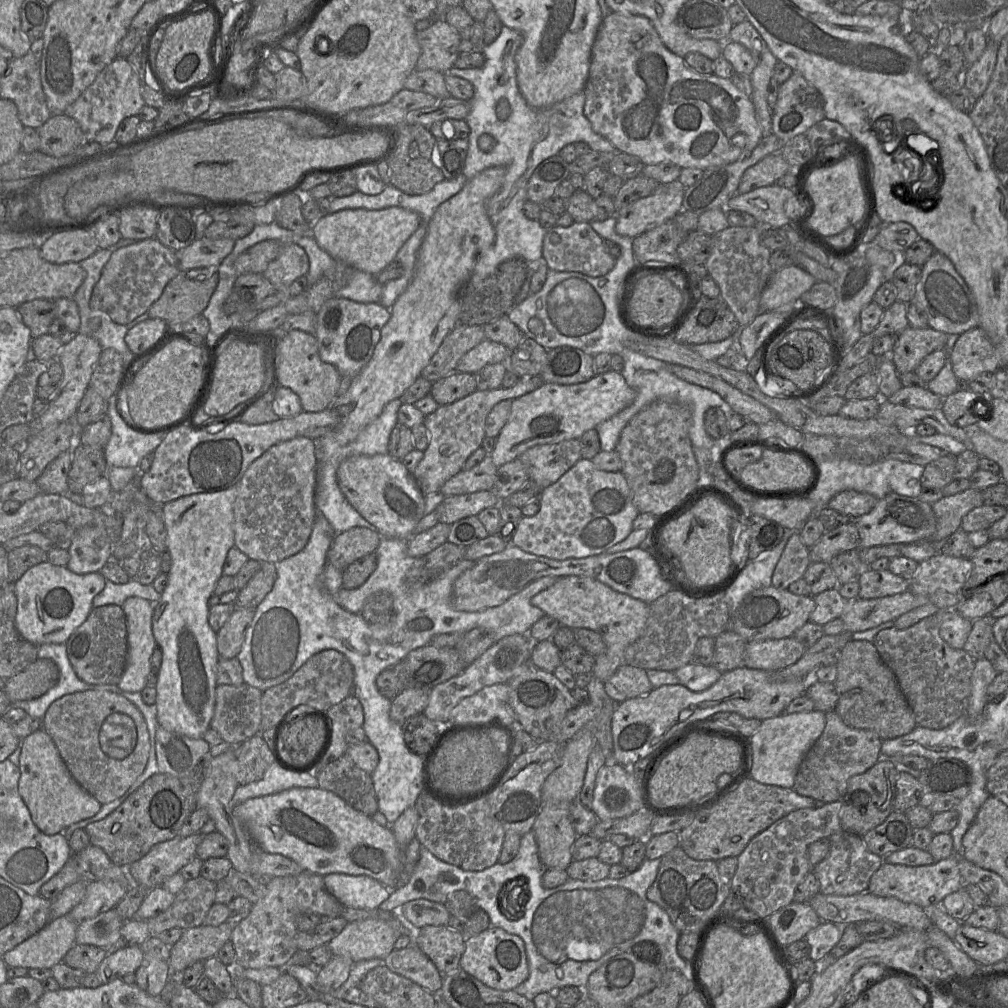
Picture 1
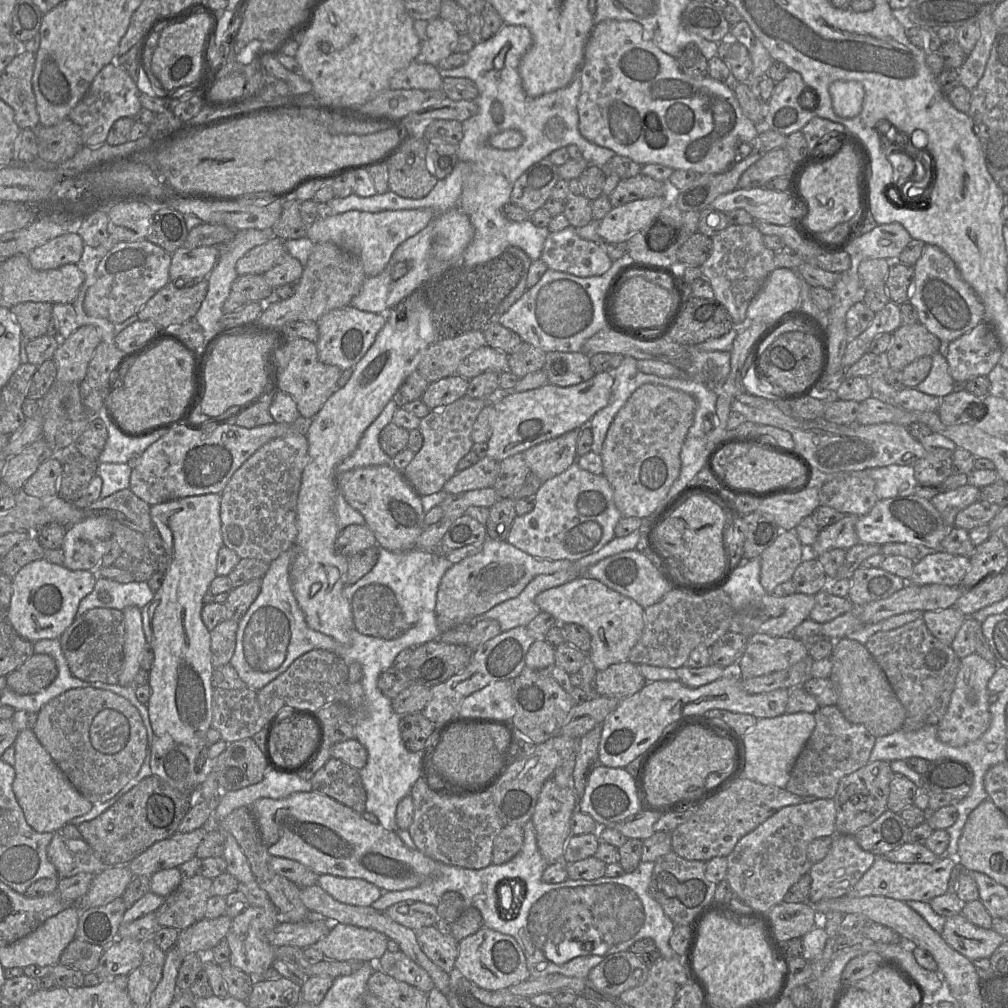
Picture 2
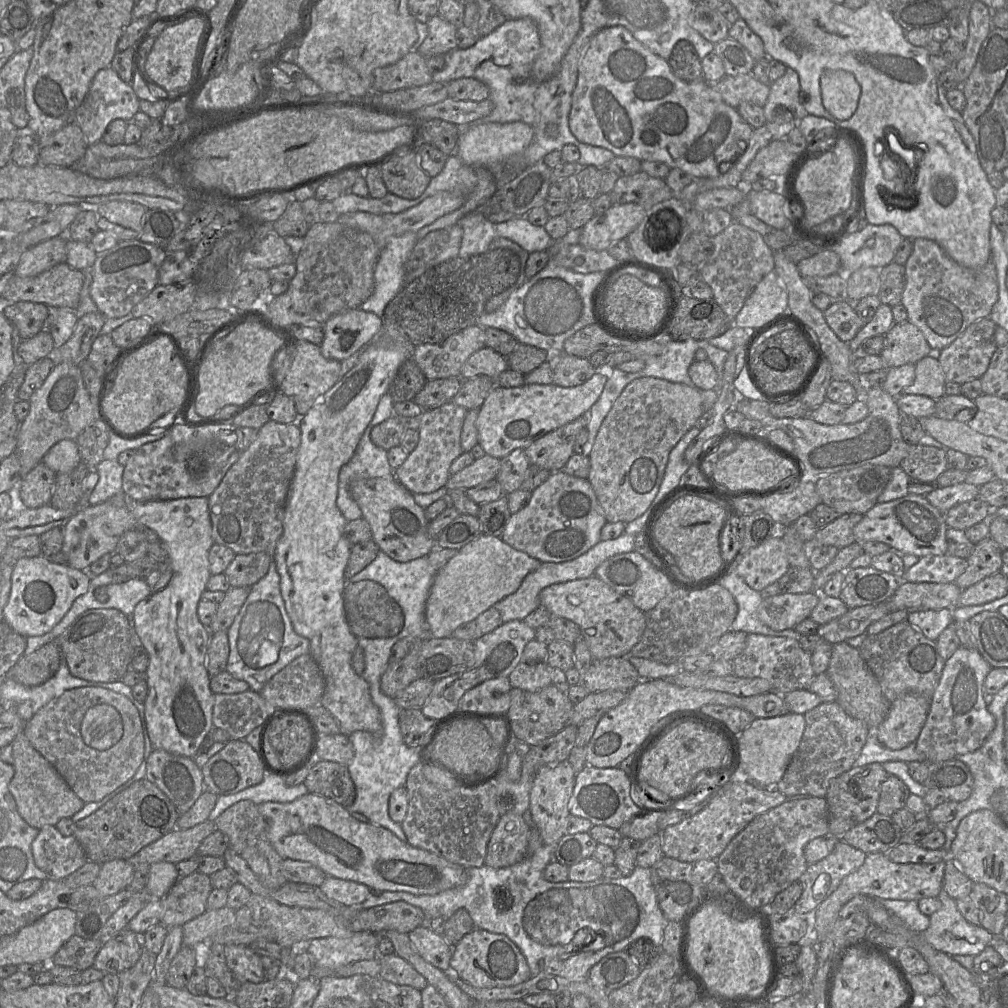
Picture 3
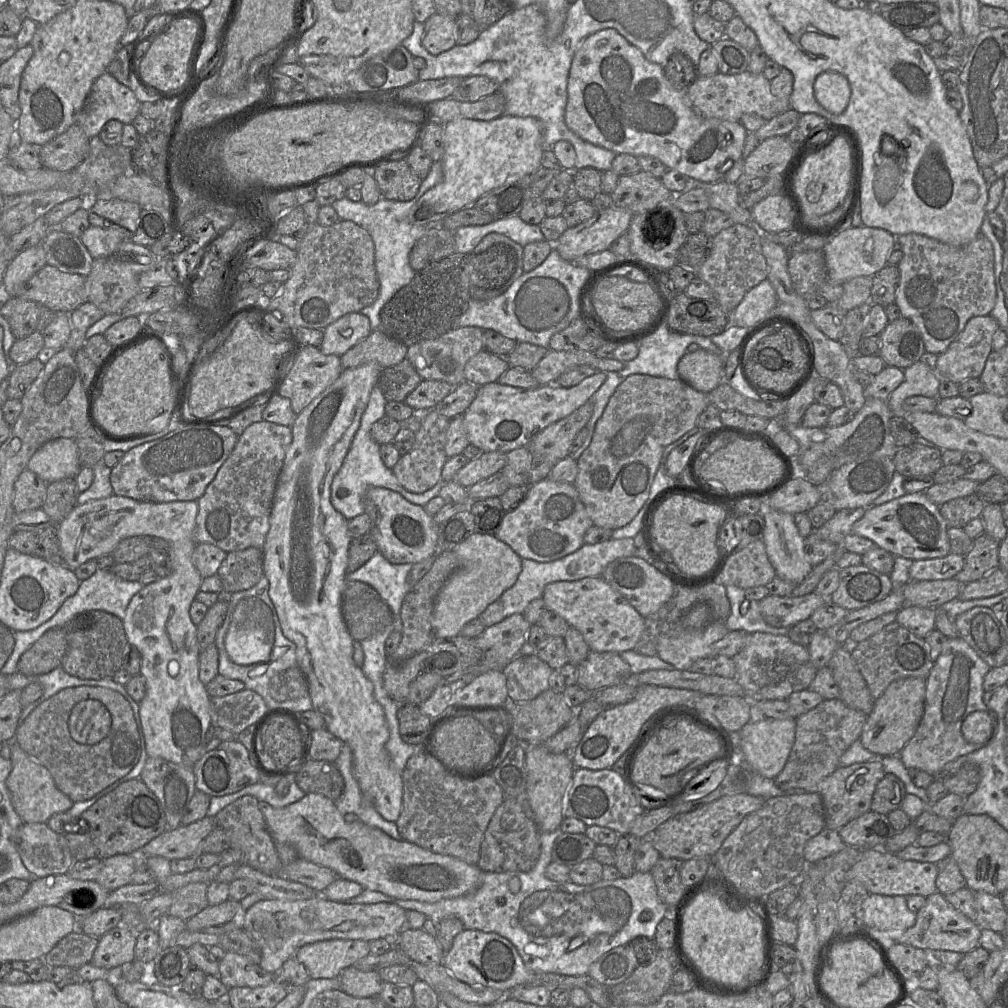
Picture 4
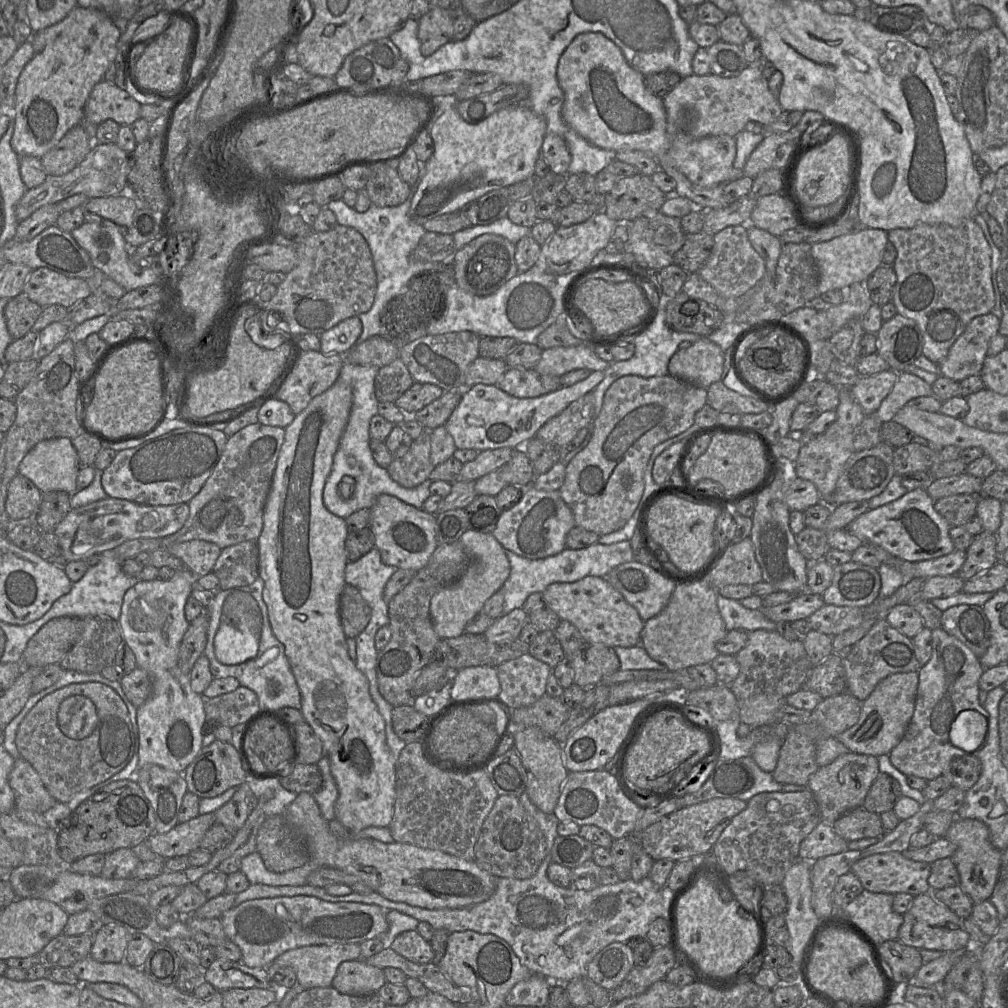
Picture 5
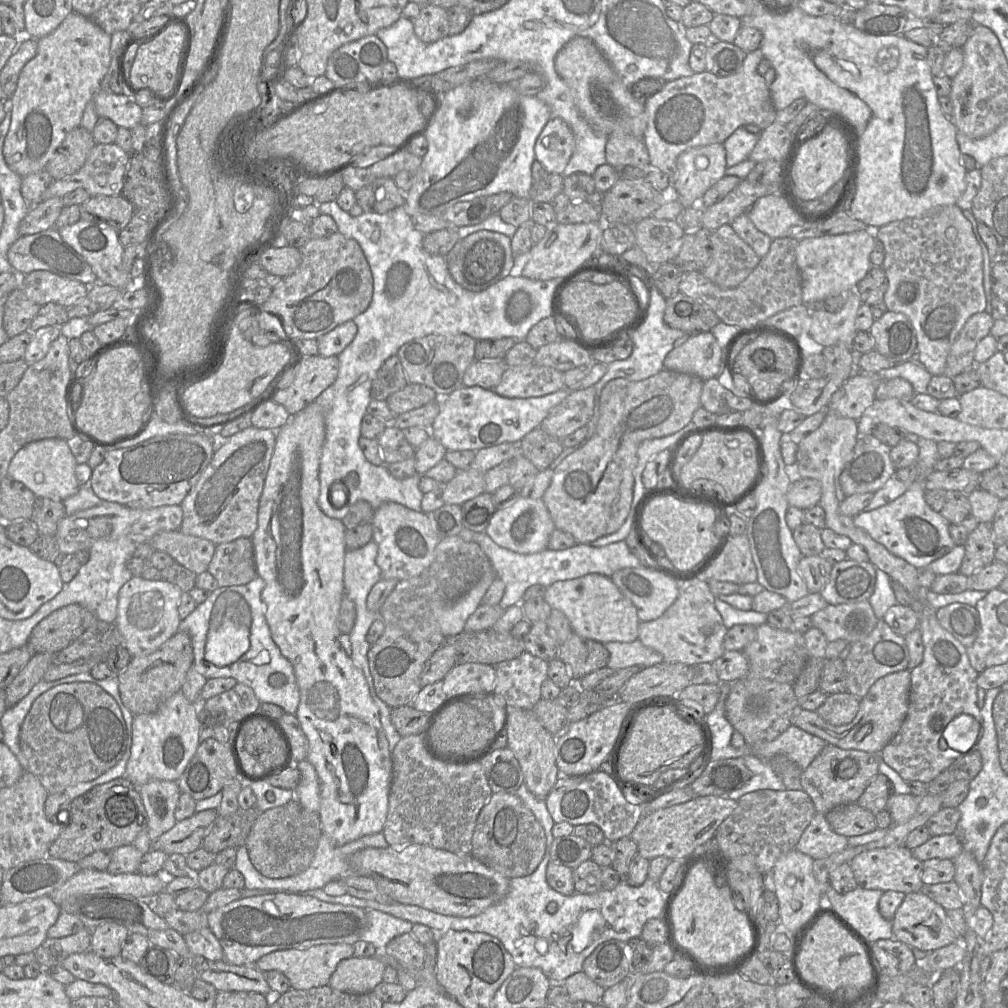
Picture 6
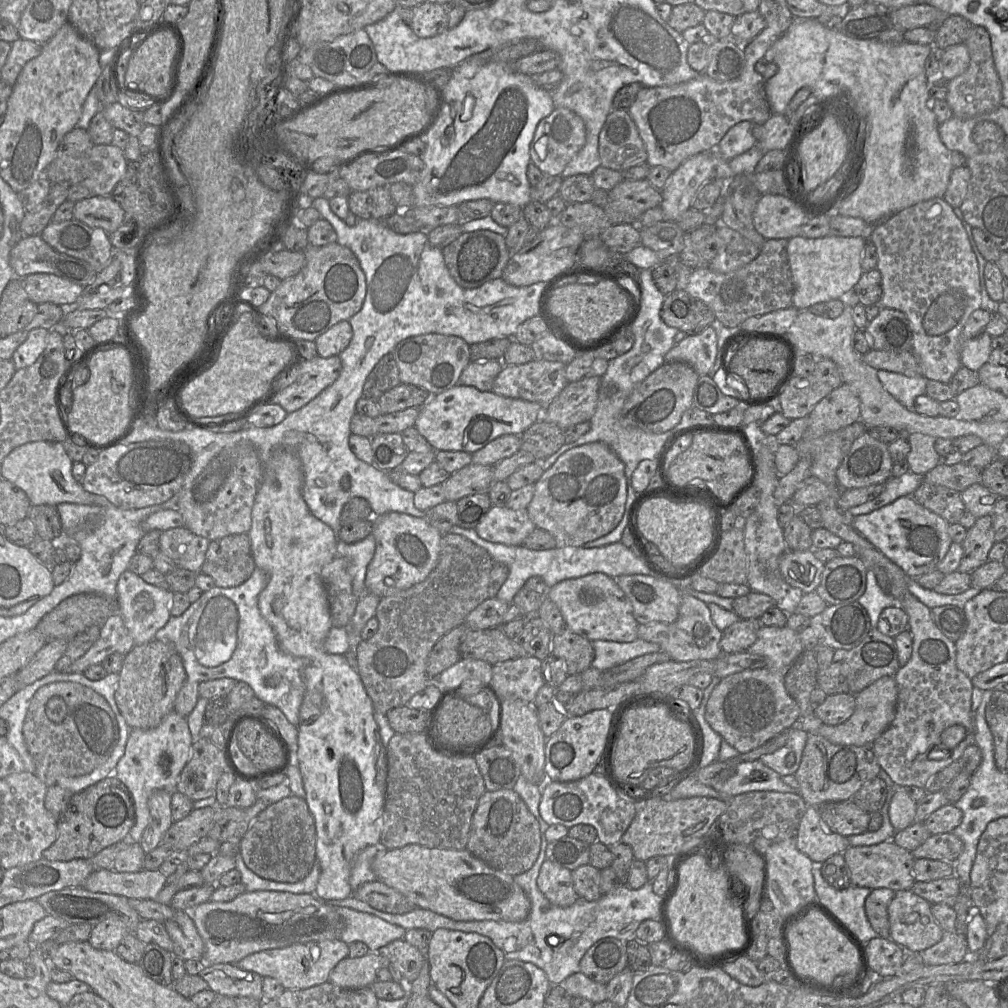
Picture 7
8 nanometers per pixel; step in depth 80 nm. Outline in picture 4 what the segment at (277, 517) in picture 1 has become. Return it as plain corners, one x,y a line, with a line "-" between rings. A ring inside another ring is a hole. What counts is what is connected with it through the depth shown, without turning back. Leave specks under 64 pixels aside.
265,420
251,424
242,432
232,453
219,468
204,494
197,500
199,509
194,531
196,543
212,544
226,553
249,547
263,548
270,528
269,517
277,480
291,442
291,427

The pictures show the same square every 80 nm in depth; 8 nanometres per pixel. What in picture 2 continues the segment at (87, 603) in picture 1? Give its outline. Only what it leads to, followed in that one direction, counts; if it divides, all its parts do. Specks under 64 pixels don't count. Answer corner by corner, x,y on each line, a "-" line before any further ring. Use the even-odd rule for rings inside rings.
44,559
25,565
13,578
6,620
28,641
59,639
76,618
80,601
94,590
96,574
89,570
71,571

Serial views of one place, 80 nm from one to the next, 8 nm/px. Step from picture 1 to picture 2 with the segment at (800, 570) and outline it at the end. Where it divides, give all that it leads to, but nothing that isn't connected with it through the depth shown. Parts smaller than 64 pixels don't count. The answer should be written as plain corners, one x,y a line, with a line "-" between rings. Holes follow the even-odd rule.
782,530
776,540
760,555
760,583
772,592
780,583
790,580
798,565
807,557
807,548
794,531

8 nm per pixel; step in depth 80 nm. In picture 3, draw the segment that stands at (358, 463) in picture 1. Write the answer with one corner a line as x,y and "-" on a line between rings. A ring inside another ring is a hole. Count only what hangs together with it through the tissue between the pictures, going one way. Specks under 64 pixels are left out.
355,479
349,491
371,528
372,539
379,550
397,562
405,563
427,556
436,546
436,540
428,535
429,521
425,511
414,501
413,494
396,479

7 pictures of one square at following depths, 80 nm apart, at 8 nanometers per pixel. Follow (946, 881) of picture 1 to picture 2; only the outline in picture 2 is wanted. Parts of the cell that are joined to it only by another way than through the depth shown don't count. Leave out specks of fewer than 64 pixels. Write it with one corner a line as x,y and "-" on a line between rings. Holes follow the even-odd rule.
947,854
932,864
894,863
884,856
876,856
873,865
848,894
842,897
884,896
903,902
930,902
933,898
949,891
950,875
957,862
956,857

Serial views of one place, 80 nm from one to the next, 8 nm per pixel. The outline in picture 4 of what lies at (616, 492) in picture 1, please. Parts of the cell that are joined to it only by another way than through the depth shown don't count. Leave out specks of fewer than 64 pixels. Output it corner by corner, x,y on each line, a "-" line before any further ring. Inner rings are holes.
546,478
530,485
525,500
516,509
505,513
495,536
522,559
550,562
582,547
584,534
592,526
593,522
573,484

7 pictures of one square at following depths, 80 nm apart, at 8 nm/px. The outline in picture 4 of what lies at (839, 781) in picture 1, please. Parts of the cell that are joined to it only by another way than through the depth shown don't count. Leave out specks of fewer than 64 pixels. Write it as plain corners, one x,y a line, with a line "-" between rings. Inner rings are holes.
840,698
823,700
815,708
799,715
795,721
795,741
775,784
782,790
801,788
819,792
819,783
840,766
844,752
860,739
867,715
847,706

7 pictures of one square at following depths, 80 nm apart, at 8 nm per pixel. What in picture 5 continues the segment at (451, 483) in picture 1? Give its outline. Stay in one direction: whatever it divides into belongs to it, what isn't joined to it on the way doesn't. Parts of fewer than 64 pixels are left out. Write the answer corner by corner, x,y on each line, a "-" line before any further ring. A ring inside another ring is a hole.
512,448
479,451
477,457
463,464
457,480
476,481
484,475
507,464
512,458

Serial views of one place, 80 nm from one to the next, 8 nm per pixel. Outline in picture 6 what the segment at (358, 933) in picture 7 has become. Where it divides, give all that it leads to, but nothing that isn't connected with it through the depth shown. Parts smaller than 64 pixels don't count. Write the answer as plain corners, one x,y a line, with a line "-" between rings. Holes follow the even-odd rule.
365,909
369,926
361,935
360,940
372,943
378,953
395,937
405,933
410,933
413,924
390,914

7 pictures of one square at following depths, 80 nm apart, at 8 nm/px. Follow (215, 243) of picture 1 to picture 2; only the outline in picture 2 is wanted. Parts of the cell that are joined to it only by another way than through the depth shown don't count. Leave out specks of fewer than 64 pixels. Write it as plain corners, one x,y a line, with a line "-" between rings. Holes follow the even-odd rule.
218,246
180,247
171,254
169,280
179,288
206,278
219,259

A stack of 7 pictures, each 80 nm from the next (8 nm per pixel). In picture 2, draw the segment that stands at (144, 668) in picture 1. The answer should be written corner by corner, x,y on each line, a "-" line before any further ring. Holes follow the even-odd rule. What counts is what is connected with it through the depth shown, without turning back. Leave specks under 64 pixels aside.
129,606
123,611
125,619
125,642
123,652
123,665
118,684
132,686
132,681
141,669
140,657
147,646
143,631
141,609

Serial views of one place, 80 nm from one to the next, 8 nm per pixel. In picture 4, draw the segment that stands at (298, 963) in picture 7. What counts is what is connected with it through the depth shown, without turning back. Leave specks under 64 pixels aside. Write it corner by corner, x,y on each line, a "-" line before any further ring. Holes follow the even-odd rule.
331,939
306,944
294,957
307,969
310,978
335,978
343,969
370,954
369,942
361,939

